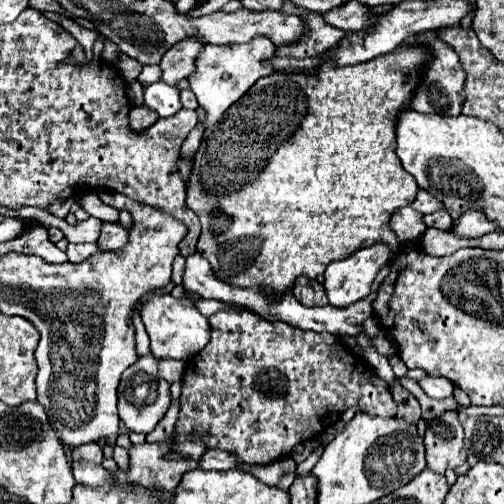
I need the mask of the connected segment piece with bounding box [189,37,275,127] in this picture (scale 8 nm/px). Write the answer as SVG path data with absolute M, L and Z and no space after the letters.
M257 37L253 39L253 43L245 43L245 45L229 45L229 47L205 45L203 47L203 51L195 59L195 73L189 77L189 87L195 93L199 105L207 111L205 127L215 125L221 119L221 115L239 97L243 97L257 79L273 73L273 67L265 65L265 61L273 59L273 55L275 55L273 41L265 37Z

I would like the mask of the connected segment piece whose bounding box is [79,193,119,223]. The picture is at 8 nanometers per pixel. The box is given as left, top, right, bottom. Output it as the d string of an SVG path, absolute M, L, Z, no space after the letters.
M95 193L83 195L81 201L79 201L79 205L81 205L91 217L97 217L97 219L101 219L101 221L113 221L113 223L119 221L119 211L113 209L113 207L109 207L109 205L105 205Z

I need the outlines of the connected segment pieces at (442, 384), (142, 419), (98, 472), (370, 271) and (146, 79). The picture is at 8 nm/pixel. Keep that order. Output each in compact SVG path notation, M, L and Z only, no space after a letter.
M425 377L425 379L419 379L417 383L433 399L445 399L445 397L453 395L451 383L447 379L443 379L443 377Z
M151 355L139 357L139 361L123 373L119 383L119 417L129 431L137 433L151 433L157 423L165 417L171 405L171 391L169 383L157 375L157 359Z
M73 463L73 475L77 479L77 483L87 483L91 487L101 485L105 481L109 481L109 471L103 469L101 465L93 465L93 463Z
M377 243L373 247L367 247L367 249L359 249L357 253L353 253L351 257L347 259L341 259L341 261L333 261L327 265L323 277L323 287L325 287L325 293L327 293L327 299L329 299L329 305L333 307L349 307L353 305L355 301L361 301L369 295L371 291L371 283L373 279L377 277L379 269L391 261L391 251L389 247L385 247L383 243Z
M149 65L149 67L143 67L141 75L139 75L139 81L143 83L155 83L161 79L161 69L157 65Z

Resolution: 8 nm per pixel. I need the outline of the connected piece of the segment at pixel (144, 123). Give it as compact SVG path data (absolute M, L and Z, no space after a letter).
M143 104L131 108L129 119L131 119L133 131L141 131L141 129L153 125L159 119L159 116L156 111L149 109L147 105Z

